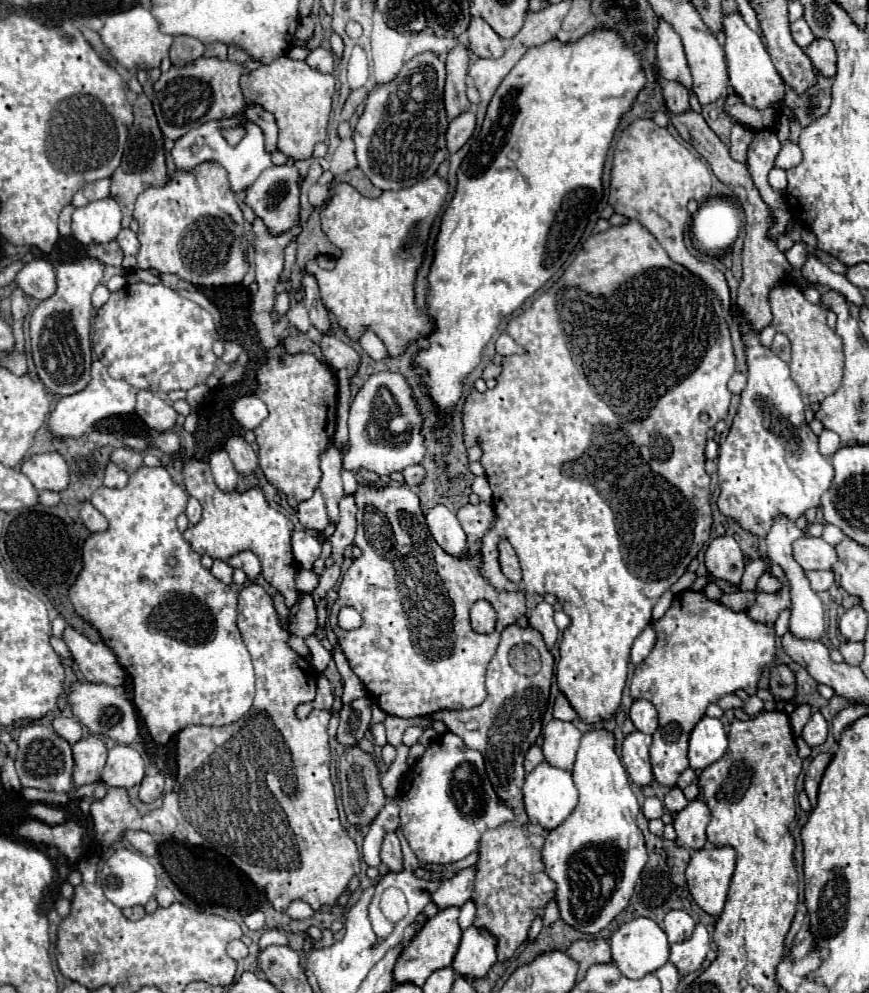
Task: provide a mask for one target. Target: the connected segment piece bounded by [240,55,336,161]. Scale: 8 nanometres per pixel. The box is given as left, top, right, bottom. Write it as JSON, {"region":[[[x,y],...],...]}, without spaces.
{"region":[[[282,55],[270,65],[260,65],[258,69],[244,73],[240,77],[240,87],[246,105],[258,105],[274,115],[280,129],[278,151],[282,151],[288,159],[310,159],[314,145],[326,141],[330,101],[336,91],[336,81],[332,75],[314,71],[304,61],[294,61]]]}

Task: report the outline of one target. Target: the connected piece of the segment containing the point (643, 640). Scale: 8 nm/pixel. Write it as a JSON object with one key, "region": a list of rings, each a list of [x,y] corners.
{"region":[[[646,627],[634,641],[632,645],[632,651],[630,651],[630,661],[634,665],[642,663],[646,659],[646,655],[650,655],[650,651],[654,649],[654,629],[652,627]]]}

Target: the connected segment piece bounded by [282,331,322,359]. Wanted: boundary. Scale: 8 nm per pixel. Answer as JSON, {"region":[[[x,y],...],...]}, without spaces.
{"region":[[[292,331],[284,337],[284,347],[286,351],[290,353],[314,353],[318,359],[322,359],[322,351],[316,343],[312,343],[304,333],[298,333],[298,331]]]}

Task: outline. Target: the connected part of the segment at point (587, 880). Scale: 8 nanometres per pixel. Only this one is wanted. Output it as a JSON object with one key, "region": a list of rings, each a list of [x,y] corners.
{"region":[[[592,729],[582,735],[572,775],[580,793],[578,805],[562,825],[550,831],[542,857],[546,873],[556,883],[560,917],[578,931],[594,935],[626,909],[648,855],[636,823],[640,805],[630,791],[612,731]]]}

